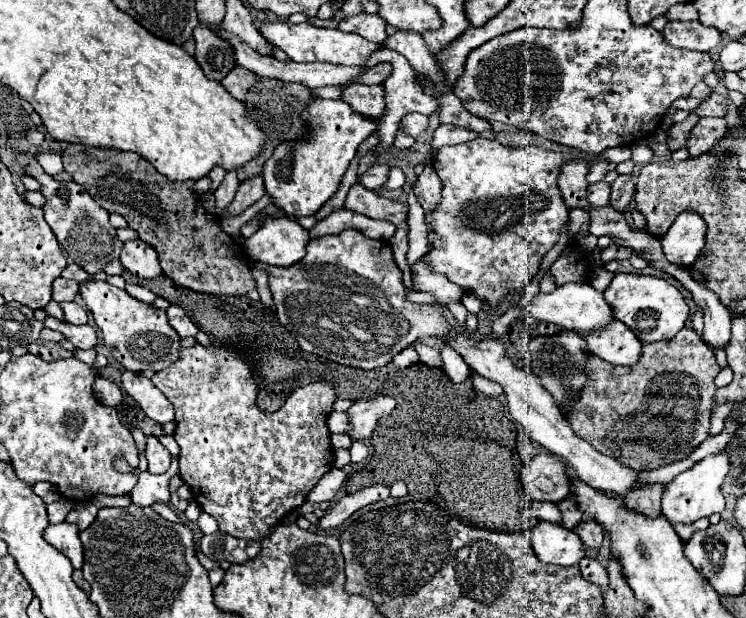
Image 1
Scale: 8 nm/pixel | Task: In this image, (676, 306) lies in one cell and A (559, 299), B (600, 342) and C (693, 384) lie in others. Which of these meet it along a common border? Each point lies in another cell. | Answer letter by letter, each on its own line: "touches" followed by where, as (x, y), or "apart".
A: touches (611, 305)
B: touches (630, 329)
C: touches (668, 338)

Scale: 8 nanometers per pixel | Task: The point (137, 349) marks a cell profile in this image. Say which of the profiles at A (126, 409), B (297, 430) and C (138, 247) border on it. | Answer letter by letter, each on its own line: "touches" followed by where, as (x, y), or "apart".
A: apart
B: touches (171, 363)
C: apart

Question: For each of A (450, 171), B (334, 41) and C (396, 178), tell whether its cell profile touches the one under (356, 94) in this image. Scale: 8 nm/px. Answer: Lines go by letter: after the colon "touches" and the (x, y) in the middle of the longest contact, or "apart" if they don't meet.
A: apart
B: apart
C: apart

